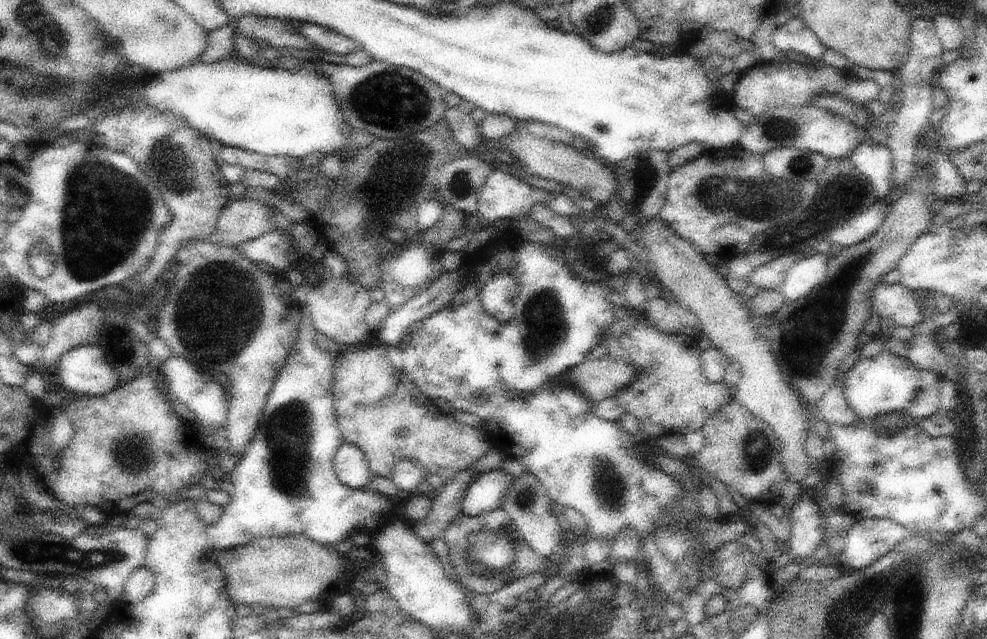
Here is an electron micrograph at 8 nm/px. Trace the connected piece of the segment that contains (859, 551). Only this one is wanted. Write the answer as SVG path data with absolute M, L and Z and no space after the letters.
M884 519L856 520L845 541L843 561L846 568L866 568L892 552L910 536L906 526Z

